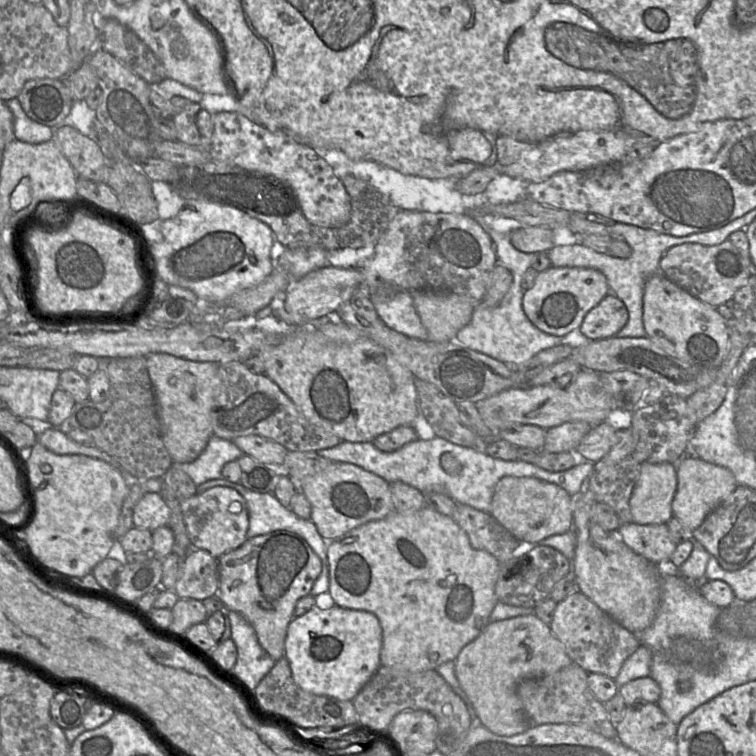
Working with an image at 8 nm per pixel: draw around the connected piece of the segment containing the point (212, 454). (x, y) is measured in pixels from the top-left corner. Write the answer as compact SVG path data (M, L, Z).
M212 435L202 453L192 462L176 463L190 476L196 486L213 479L222 478L223 466L244 455L232 441Z

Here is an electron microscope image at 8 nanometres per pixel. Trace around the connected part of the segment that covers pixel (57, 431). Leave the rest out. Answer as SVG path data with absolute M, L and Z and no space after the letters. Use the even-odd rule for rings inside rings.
M50 427L46 429L38 435L37 442L55 454L82 454L103 460L115 468L120 469L118 461L108 453L96 446L84 446L70 439L65 433L65 427Z

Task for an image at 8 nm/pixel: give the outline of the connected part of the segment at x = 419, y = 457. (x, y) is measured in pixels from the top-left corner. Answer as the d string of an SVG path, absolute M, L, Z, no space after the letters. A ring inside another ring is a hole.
M438 436L431 440L417 439L393 452L381 451L372 442L341 441L338 445L319 450L317 453L332 461L355 464L380 476L389 483L403 482L423 493L442 493L452 498L456 503L465 504L488 513L491 512L495 486L504 476L533 477L554 483L575 497L586 488L588 477L595 464L586 459L581 459L574 467L566 471L549 472L533 463L522 460L505 461L493 458L484 452L454 444ZM444 453L452 454L461 463L460 473L450 475L443 470L440 459Z

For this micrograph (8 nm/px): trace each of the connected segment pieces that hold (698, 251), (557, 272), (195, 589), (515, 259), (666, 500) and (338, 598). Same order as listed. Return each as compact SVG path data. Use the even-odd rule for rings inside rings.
M729 241L713 246L684 243L669 248L659 262L659 273L711 307L732 300L735 293L751 276L746 259Z
M554 267L537 274L533 286L524 292L522 307L541 331L564 337L582 324L586 314L611 293L606 276L597 269Z
M192 549L184 559L181 577L174 586L178 598L203 601L217 594L219 587L218 559L204 549Z
M484 226L491 237L498 263L509 269L513 275L513 282L522 285L522 279L526 271L532 267L539 253L526 253L515 248L509 238L509 234L503 234Z
M641 463L629 502L633 522L641 525L667 524L673 516L672 500L676 490L675 464Z
M428 506L414 512L394 511L382 519L372 520L353 528L327 546L327 559L329 563L329 593L336 606L371 612L379 619L383 629L381 666L391 667L398 671L419 673L436 670L441 664L455 660L462 648L478 637L488 625L490 614L499 602L495 594L495 584L501 562L489 552L473 548L466 532L452 517L441 514Z

